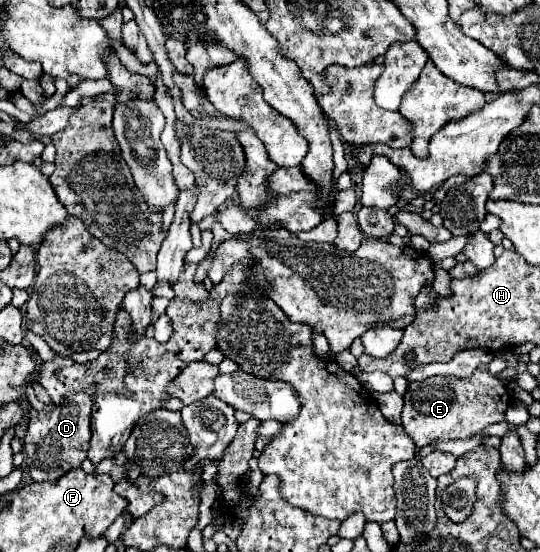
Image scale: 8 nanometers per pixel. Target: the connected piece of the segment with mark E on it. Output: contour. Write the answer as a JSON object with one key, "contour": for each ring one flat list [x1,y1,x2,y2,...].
{"contour":[[476,371,470,379,430,377,422,383,410,383,404,393,402,427,416,443,416,449,430,445,434,439,468,439,492,423,504,421,510,405,506,385,488,371]]}

